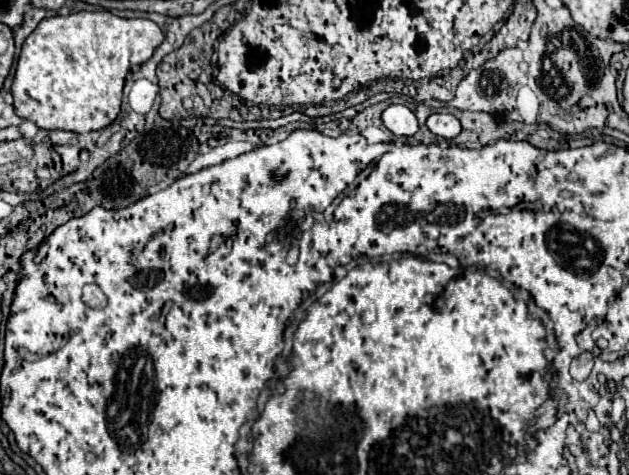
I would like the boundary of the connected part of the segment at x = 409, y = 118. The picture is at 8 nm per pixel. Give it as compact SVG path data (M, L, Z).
M390 105L382 113L382 121L396 137L412 137L418 131L416 115L404 105Z

